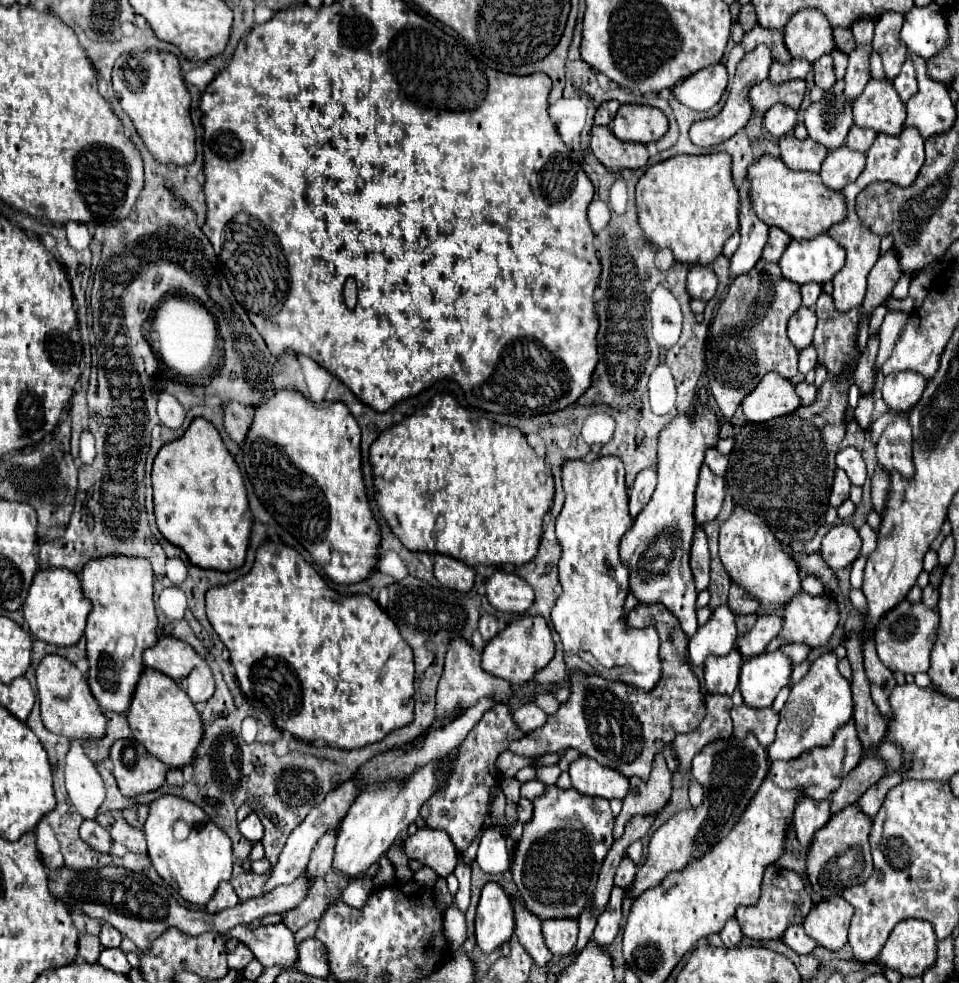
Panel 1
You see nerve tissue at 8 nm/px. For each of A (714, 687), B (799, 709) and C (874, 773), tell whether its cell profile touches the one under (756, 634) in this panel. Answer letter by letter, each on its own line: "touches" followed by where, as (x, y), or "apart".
A: touches (738, 653)
B: apart
C: apart

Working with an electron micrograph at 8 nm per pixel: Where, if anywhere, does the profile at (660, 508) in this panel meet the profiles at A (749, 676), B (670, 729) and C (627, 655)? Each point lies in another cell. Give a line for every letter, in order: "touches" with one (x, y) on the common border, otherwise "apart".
A: apart
B: touches (670, 611)
C: touches (621, 559)

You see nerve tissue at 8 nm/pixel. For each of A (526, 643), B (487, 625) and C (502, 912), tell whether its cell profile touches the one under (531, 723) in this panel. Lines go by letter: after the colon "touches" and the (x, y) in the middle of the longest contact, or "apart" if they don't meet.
A: apart
B: apart
C: apart

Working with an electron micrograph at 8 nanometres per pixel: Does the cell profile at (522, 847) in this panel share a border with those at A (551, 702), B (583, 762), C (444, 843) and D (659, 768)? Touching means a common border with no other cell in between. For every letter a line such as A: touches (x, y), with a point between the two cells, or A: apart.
A: apart
B: touches (589, 795)
C: apart
D: touches (612, 829)

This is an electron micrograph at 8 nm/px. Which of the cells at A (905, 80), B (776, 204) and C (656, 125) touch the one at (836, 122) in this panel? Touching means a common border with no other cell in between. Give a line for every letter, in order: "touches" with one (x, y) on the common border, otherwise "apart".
A: apart
B: apart
C: apart

